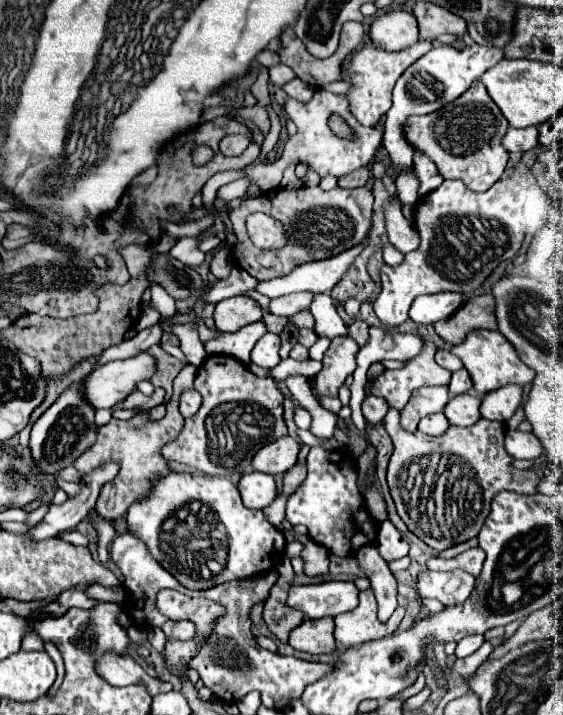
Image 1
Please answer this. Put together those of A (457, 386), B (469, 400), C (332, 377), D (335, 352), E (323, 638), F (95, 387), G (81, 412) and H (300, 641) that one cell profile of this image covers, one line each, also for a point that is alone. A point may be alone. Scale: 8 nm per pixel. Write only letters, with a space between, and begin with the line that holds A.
A
B
C D
E H
F
G

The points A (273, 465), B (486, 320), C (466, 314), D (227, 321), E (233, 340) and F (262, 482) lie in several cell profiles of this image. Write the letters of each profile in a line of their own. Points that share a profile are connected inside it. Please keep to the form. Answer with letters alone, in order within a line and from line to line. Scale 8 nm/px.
A
B C
D
E
F

